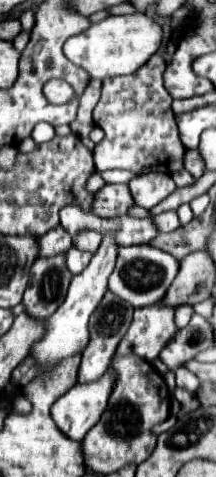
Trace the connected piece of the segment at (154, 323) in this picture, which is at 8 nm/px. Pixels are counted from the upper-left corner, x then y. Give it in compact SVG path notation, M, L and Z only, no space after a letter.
M156 303L136 309L130 329L122 337L116 355L134 353L146 361L154 361L166 343L174 339L174 333L178 333L174 323L174 307Z

